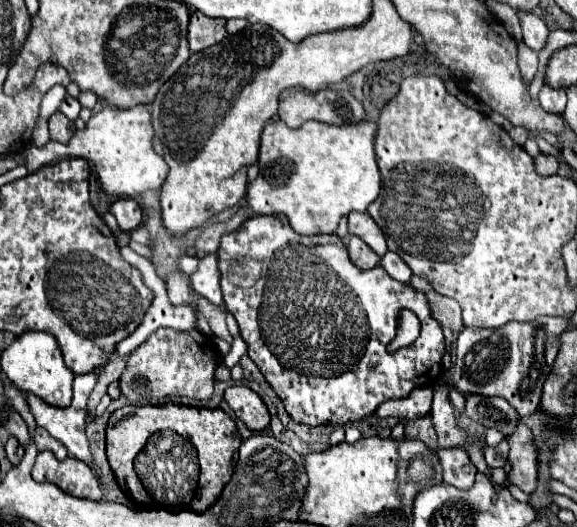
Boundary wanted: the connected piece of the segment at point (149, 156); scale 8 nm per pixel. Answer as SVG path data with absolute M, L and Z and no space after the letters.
M139 104L129 110L119 110L115 106L105 106L95 112L83 130L77 130L67 144L57 144L49 140L45 146L29 146L23 150L25 166L29 172L39 170L43 164L55 162L55 158L85 158L97 178L99 188L109 196L135 198L147 190L157 190L167 178L169 166L161 156L155 154L151 146L153 126L151 112L147 106Z

